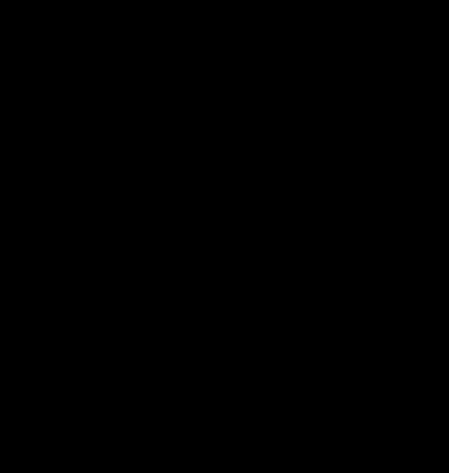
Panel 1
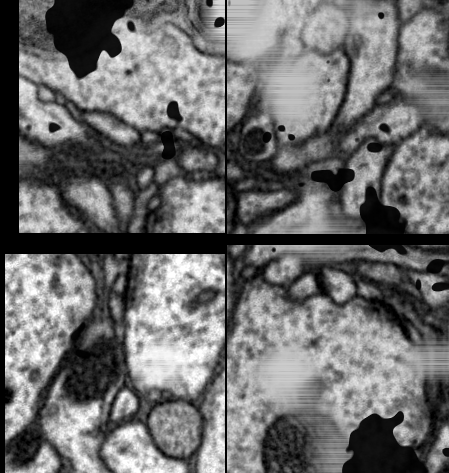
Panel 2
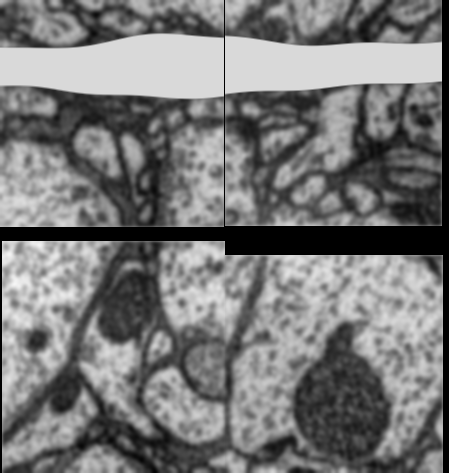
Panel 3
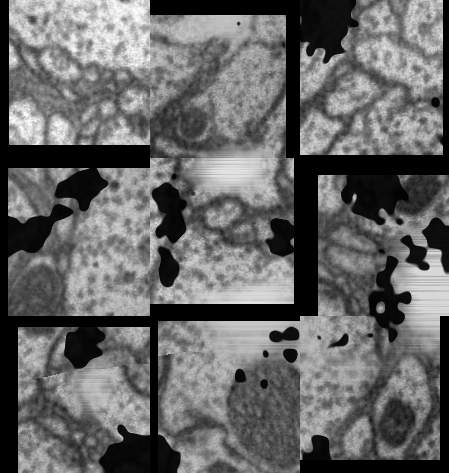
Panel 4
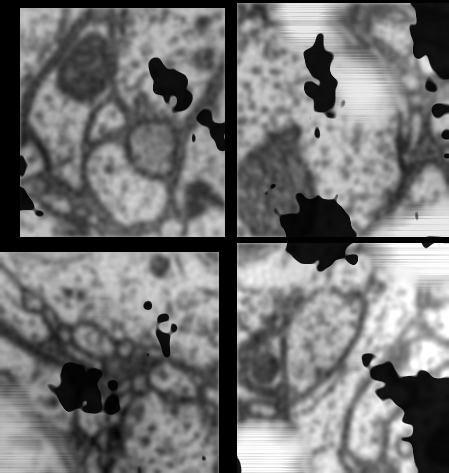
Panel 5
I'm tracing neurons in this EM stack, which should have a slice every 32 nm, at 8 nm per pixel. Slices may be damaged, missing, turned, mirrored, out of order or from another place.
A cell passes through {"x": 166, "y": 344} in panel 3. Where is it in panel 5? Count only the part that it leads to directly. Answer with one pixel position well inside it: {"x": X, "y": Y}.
{"x": 110, "y": 119}

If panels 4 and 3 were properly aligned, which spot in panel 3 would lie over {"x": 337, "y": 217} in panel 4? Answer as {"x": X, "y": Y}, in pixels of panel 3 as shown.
{"x": 397, "y": 142}

